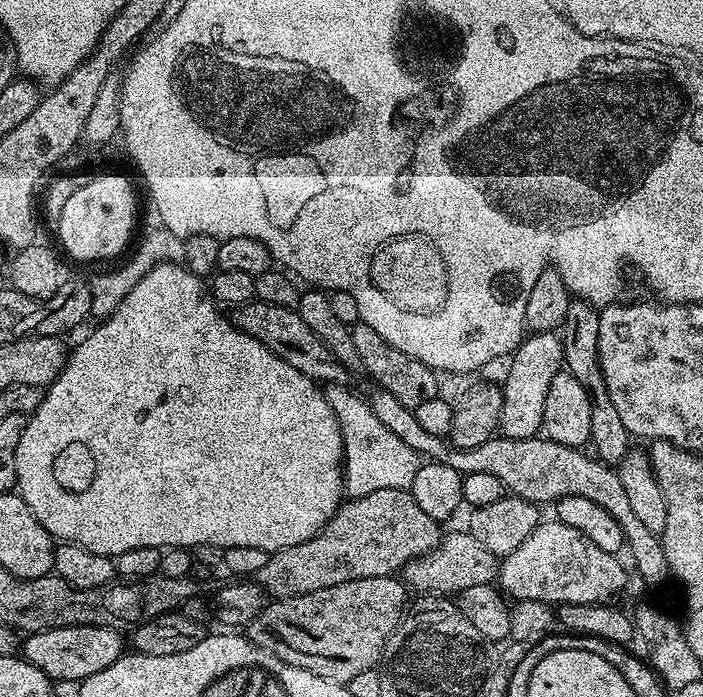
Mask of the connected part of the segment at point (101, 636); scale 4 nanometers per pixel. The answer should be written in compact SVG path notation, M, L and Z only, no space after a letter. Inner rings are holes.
M80 626L58 627L54 630L29 633L22 642L21 653L23 659L38 666L52 681L81 681L90 674L105 670L106 666L112 665L120 655L121 650L104 650L110 648L110 636L113 629L104 632L104 627ZM108 640L108 646L104 642Z

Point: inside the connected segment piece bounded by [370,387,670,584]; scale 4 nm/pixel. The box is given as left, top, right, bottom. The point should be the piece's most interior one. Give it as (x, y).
(543, 471)

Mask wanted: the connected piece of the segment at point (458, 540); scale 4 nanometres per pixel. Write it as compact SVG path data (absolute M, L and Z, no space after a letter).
M461 530L461 532L452 532L443 537L437 548L430 550L426 554L422 554L418 558L414 558L405 568L402 569L402 579L409 589L417 588L420 594L459 594L462 590L466 590L466 586L482 586L483 584L491 584L498 576L498 557L490 550L486 550L486 546L482 546L482 542L478 542L472 537L471 532Z

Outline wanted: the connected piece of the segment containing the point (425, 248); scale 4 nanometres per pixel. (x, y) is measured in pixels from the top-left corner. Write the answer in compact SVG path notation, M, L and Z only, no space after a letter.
M415 229L392 233L376 244L368 256L368 284L383 296L392 308L411 316L432 316L447 309L451 296L451 272L443 248L436 243L436 237Z

